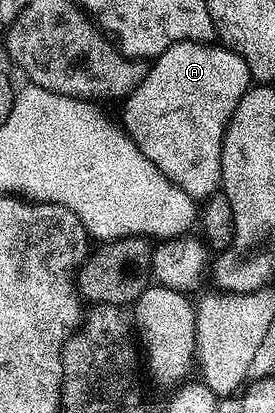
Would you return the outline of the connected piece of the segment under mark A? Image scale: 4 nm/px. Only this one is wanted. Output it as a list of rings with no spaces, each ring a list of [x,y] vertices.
[[[189,40],[188,42],[176,42],[172,46],[168,46],[168,50],[164,50],[164,54],[153,57],[152,63],[147,67],[144,82],[140,82],[140,86],[136,86],[136,90],[132,90],[132,94],[125,97],[122,108],[122,124],[127,136],[132,138],[132,142],[136,142],[136,146],[140,150],[140,154],[144,154],[144,158],[148,158],[148,162],[152,162],[160,170],[160,174],[164,174],[164,178],[168,178],[176,188],[184,190],[184,194],[195,198],[205,198],[213,196],[219,191],[222,183],[222,143],[226,137],[226,127],[230,125],[232,114],[236,110],[236,106],[240,102],[240,98],[244,98],[244,94],[252,86],[252,77],[250,67],[244,62],[244,58],[240,53],[235,52],[229,46],[221,46],[217,48],[217,43],[197,44]]]

